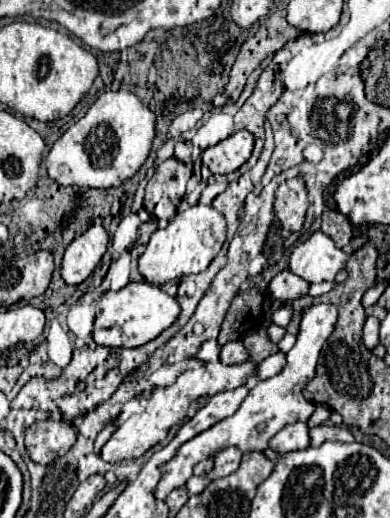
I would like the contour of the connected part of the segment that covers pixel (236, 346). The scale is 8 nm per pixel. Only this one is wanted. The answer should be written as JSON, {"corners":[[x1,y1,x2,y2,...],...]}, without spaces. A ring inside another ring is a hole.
{"corners":[[230,340,220,348,220,362,222,364,240,364,248,360,248,352,242,346,242,340]]}

